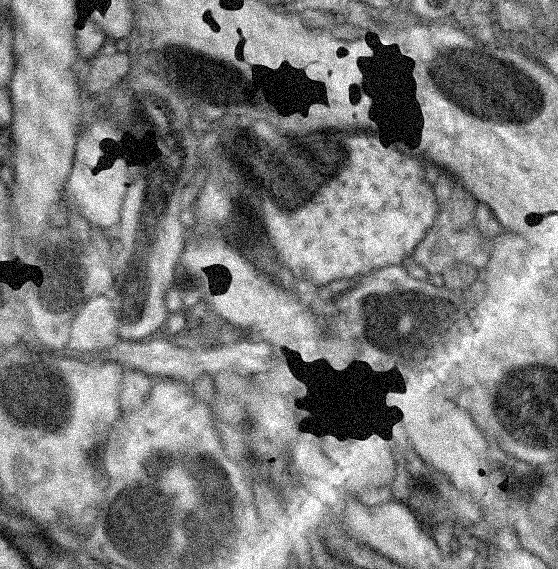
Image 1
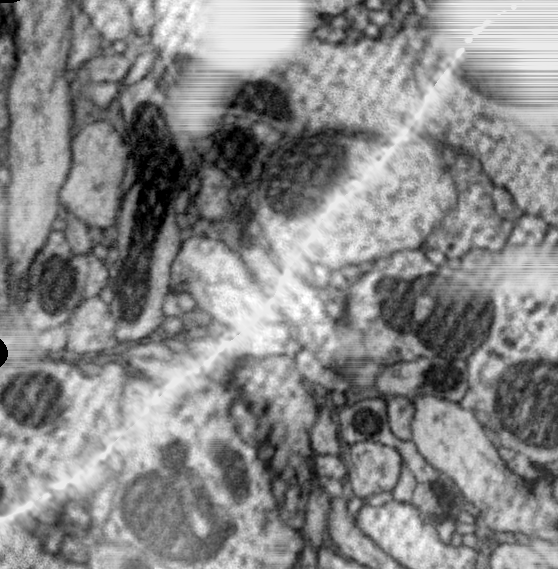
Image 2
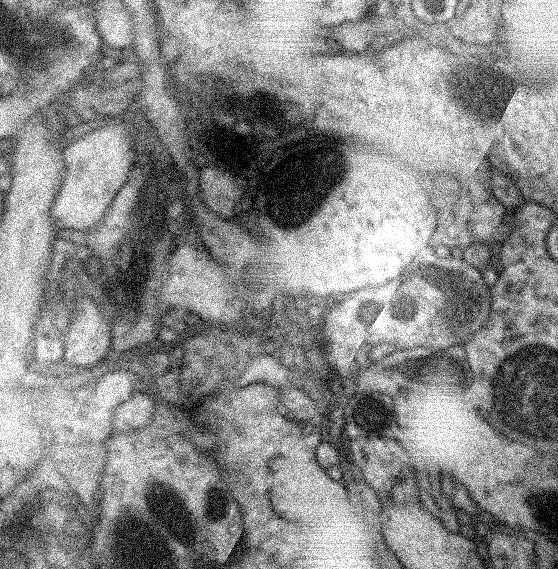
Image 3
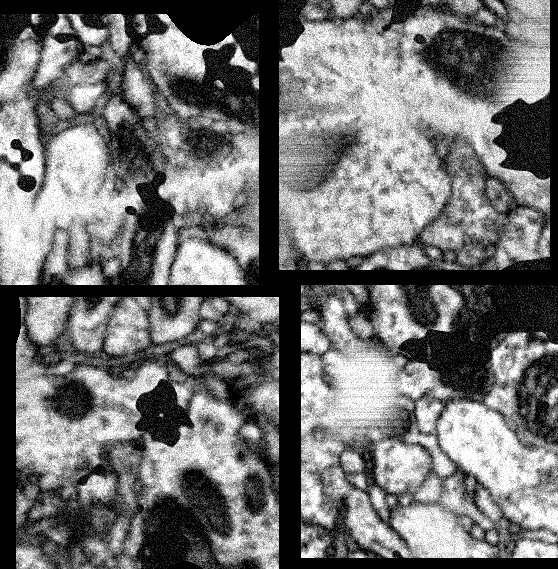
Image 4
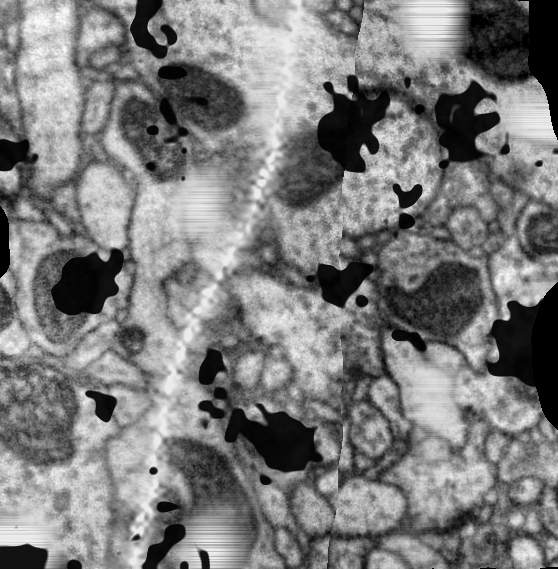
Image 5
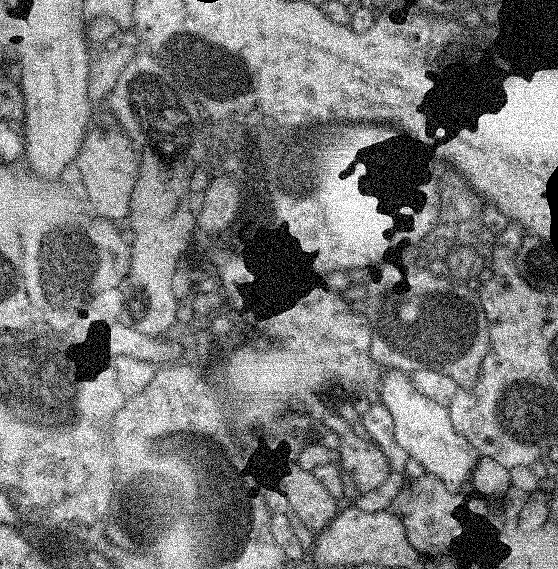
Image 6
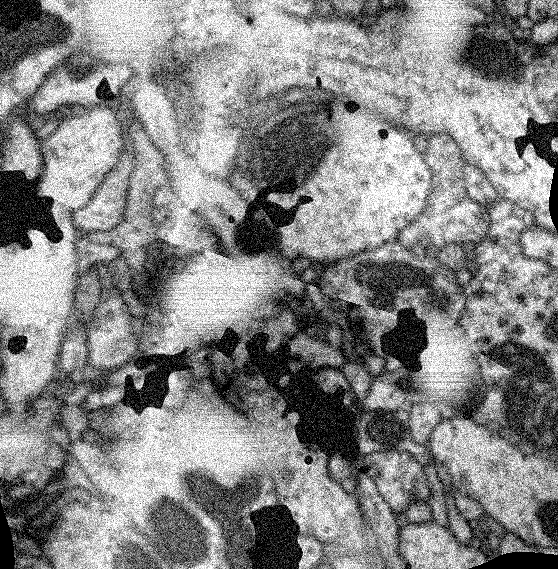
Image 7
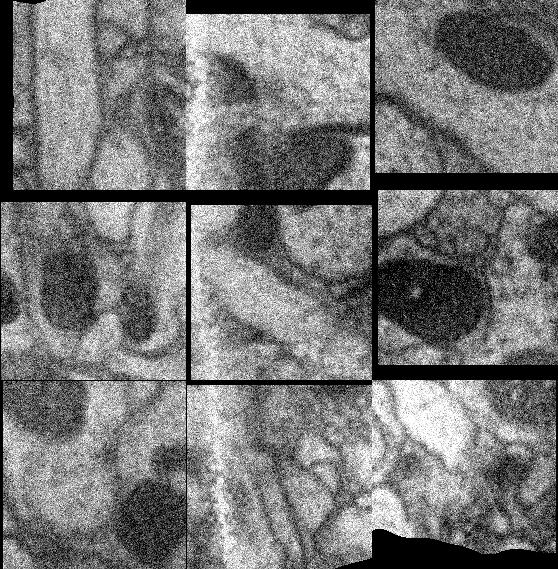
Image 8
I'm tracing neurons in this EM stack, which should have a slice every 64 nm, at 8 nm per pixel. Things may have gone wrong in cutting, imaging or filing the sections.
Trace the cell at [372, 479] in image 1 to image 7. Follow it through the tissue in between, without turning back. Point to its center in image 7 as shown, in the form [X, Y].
[400, 480]

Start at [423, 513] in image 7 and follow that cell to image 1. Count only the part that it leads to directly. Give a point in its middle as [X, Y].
[404, 485]

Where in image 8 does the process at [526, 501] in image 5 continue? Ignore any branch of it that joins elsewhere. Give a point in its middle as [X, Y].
[539, 478]

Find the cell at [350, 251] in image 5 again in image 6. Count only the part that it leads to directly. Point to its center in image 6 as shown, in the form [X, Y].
[338, 281]

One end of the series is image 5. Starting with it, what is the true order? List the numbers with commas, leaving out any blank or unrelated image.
5, 6, 8, 1, 2, 4, 3, 7

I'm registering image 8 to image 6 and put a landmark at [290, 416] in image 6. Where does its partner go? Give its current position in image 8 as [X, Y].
[289, 412]

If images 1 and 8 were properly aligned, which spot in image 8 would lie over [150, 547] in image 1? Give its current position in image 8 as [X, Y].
[161, 550]

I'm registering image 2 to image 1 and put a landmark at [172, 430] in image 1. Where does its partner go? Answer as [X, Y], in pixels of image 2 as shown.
[188, 413]

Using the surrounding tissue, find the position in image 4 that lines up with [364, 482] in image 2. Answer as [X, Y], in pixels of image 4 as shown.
[388, 478]

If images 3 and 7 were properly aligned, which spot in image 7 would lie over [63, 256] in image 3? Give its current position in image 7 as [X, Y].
[88, 257]

